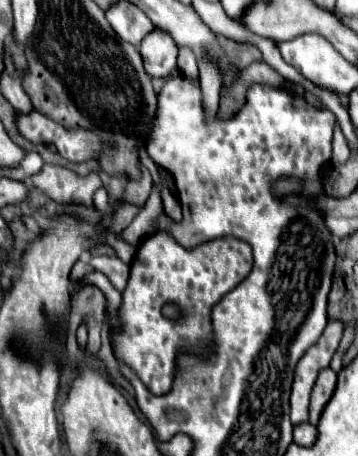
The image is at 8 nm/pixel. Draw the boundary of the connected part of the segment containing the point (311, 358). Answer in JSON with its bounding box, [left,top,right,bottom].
[290,320,342,424]

